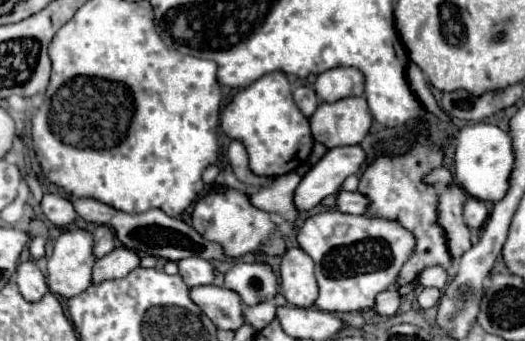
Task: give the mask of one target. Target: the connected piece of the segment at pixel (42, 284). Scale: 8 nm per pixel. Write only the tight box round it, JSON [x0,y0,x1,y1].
[16,262,48,302]

